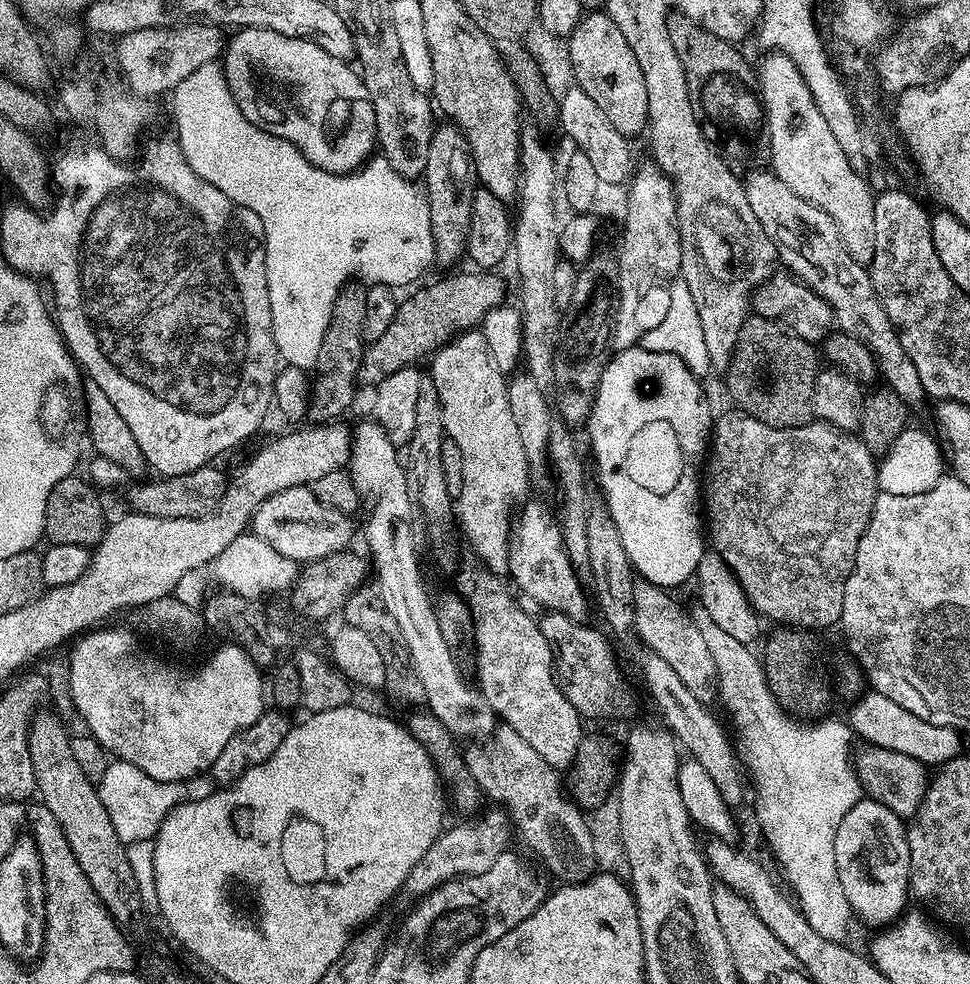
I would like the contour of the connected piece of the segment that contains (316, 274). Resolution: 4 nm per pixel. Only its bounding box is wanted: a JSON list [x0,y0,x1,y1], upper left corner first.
[172,63,437,369]

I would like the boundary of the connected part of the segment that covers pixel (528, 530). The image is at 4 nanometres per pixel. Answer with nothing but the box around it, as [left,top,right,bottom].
[508,499,590,621]

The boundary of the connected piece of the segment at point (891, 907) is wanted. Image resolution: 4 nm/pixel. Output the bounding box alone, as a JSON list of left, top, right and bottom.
[834,799,910,928]

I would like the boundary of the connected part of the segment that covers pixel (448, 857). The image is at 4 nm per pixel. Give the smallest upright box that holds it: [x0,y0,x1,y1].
[403,806,514,898]

